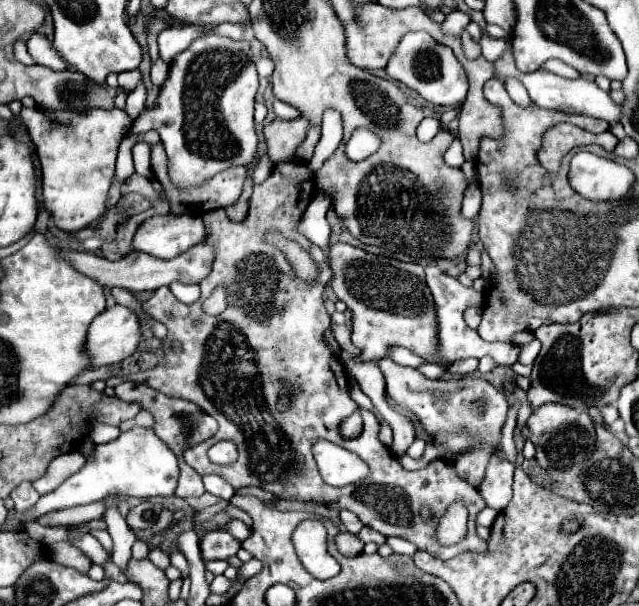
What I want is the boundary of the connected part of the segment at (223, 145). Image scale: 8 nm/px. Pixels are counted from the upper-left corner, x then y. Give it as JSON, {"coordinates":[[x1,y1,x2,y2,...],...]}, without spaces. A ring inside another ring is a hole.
{"coordinates":[[210,33,192,41,186,51,174,57,170,75,160,89,158,106,152,109,145,108,144,110,152,111,144,111,140,119,134,121,130,131,140,134,146,130,156,129,166,147,170,181,182,191,190,187,198,187,206,183,206,179,214,177,216,173,228,167,236,167,236,165,248,167,254,161,258,149,258,135,254,131,256,89,258,89,258,73,256,73,256,65,250,59,248,41,232,41,228,37]]}

